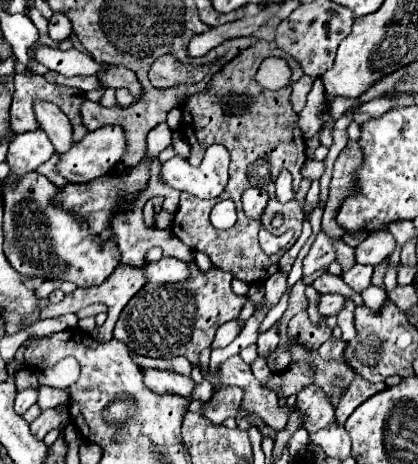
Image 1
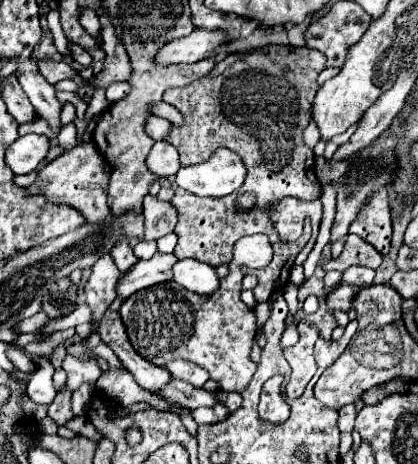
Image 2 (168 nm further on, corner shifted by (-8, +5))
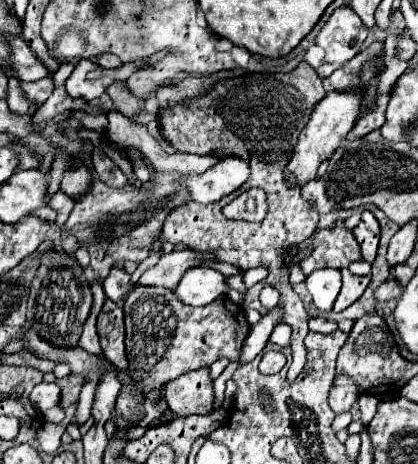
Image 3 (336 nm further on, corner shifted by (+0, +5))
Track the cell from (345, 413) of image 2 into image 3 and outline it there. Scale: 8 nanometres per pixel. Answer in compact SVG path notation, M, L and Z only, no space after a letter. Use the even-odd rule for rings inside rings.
M344 377L336 379L334 387L330 389L330 409L336 415L348 413L356 399L358 397L356 397L356 391L352 391L352 383L348 383L348 379L344 379Z

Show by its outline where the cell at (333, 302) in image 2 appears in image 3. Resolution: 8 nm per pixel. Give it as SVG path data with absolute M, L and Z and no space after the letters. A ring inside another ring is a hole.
M342 269L342 289L340 289L340 295L334 303L334 311L340 313L348 305L352 305L364 293L368 283L370 283L370 275L358 277L358 275L352 275L348 269Z

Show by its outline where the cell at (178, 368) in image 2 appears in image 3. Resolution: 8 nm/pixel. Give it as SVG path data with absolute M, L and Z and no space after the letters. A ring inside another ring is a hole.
M204 367L168 381L164 385L164 397L168 401L168 407L174 409L180 417L210 413L214 399L210 371Z

